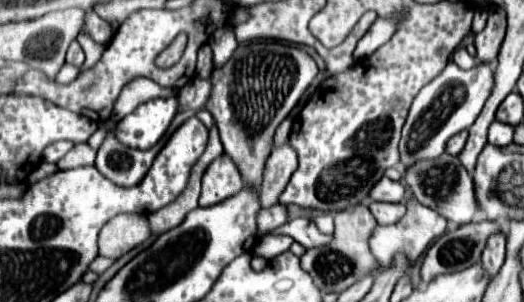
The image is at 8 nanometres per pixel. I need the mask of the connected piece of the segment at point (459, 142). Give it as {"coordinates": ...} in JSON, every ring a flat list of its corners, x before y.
{"coordinates":[[464,131,464,133,458,133,456,137,452,137,452,139,448,141,448,149,446,149,446,153,450,153,450,155,458,155,458,153,464,149,466,137,468,137,468,131]]}

